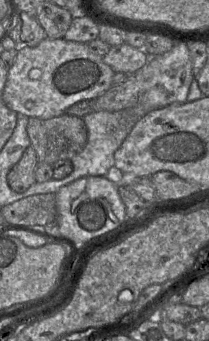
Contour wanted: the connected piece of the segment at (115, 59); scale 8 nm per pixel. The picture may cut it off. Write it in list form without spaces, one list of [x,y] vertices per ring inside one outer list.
[[[126,42],[118,46],[111,46],[108,53],[102,58],[115,73],[125,74],[134,74],[150,59],[144,49],[134,48]]]

